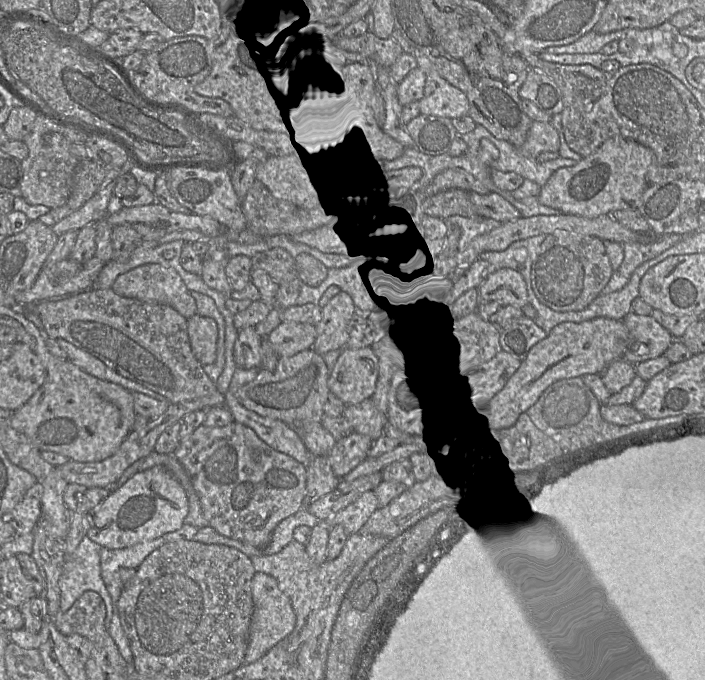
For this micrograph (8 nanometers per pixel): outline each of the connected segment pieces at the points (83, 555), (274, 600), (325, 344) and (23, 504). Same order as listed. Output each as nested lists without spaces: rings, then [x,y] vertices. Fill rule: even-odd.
[[[85,535],[79,543],[77,549],[70,556],[65,556],[65,561],[63,563],[62,572],[59,578],[60,612],[66,612],[86,591],[94,591],[98,593],[104,603],[112,600],[101,577],[101,548],[102,547],[99,544],[93,542]]]
[[[256,572],[252,579],[254,612],[252,615],[248,647],[244,663],[250,664],[262,658],[278,642],[294,629],[296,617],[289,597],[280,589],[278,581],[271,575]]]
[[[341,291],[322,308],[322,318],[315,325],[317,338],[313,349],[320,355],[331,350],[342,350],[350,339],[349,324],[357,314],[356,304]]]
[[[36,483],[27,490],[23,499],[12,511],[12,525],[17,535],[33,533],[41,517],[43,487]]]

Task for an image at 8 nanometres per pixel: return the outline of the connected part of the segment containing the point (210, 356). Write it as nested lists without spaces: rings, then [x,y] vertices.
[[[199,314],[187,320],[188,337],[194,356],[202,366],[214,363],[217,357],[217,323]]]

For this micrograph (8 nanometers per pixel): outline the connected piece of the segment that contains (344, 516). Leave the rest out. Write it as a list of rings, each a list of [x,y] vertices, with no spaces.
[[[367,491],[363,493],[360,497],[358,497],[353,503],[349,504],[346,508],[333,515],[329,520],[320,522],[326,522],[327,525],[329,525],[330,527],[337,524],[342,525],[345,528],[346,532],[349,535],[352,535],[361,530],[362,526],[368,521],[370,516],[378,508],[378,499],[376,497],[375,492]]]

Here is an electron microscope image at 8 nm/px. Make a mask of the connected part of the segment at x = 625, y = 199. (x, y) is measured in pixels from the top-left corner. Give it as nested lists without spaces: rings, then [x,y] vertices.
[[[621,136],[606,140],[594,153],[572,167],[555,171],[540,189],[538,201],[563,214],[598,217],[618,210],[635,211],[648,187],[647,171],[654,154],[648,147]]]

